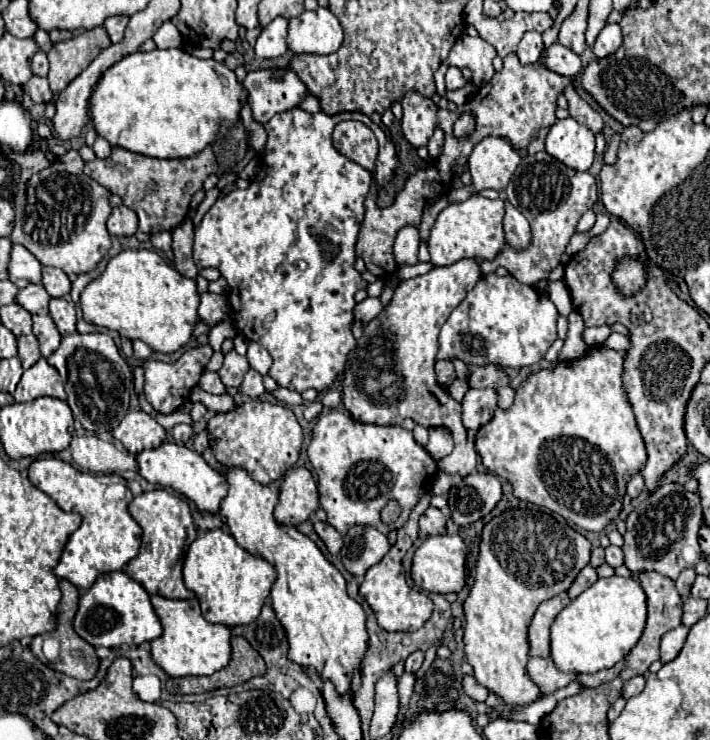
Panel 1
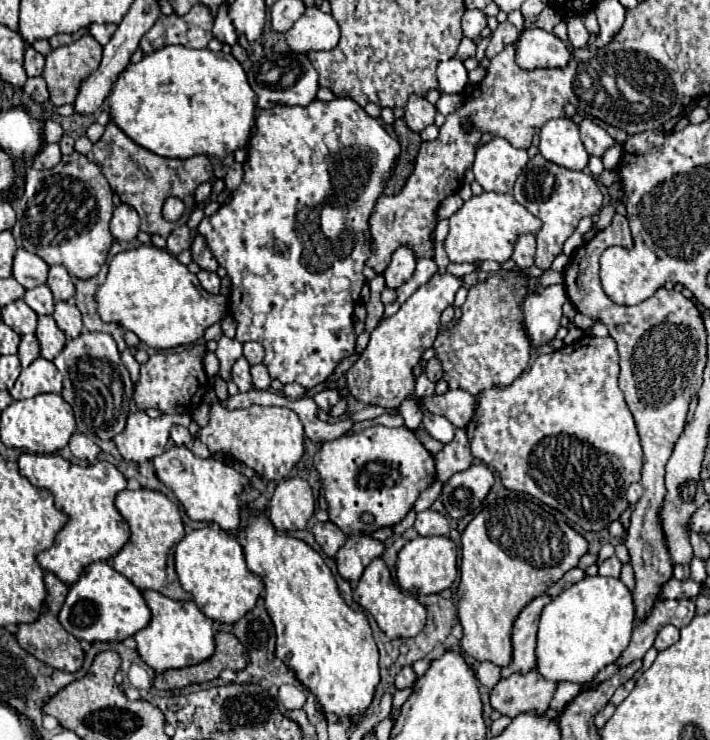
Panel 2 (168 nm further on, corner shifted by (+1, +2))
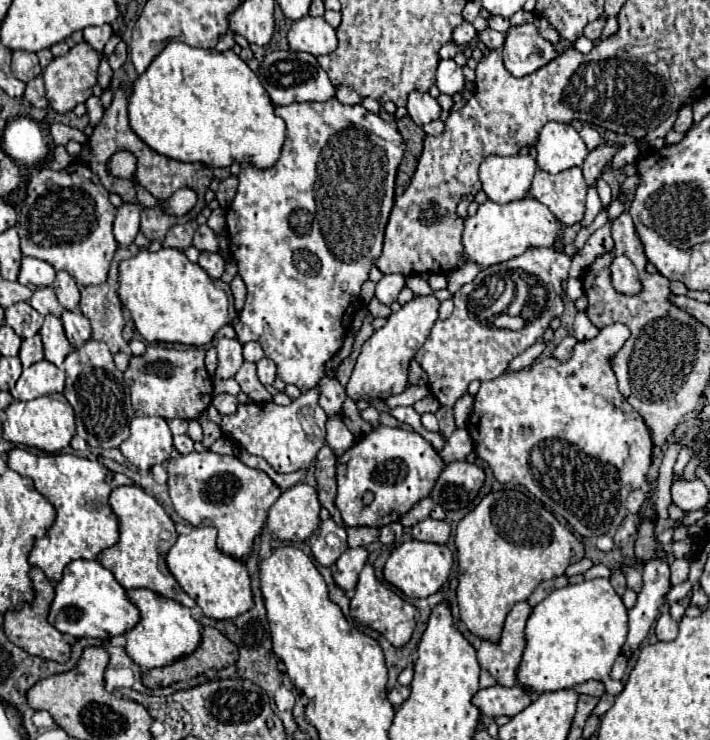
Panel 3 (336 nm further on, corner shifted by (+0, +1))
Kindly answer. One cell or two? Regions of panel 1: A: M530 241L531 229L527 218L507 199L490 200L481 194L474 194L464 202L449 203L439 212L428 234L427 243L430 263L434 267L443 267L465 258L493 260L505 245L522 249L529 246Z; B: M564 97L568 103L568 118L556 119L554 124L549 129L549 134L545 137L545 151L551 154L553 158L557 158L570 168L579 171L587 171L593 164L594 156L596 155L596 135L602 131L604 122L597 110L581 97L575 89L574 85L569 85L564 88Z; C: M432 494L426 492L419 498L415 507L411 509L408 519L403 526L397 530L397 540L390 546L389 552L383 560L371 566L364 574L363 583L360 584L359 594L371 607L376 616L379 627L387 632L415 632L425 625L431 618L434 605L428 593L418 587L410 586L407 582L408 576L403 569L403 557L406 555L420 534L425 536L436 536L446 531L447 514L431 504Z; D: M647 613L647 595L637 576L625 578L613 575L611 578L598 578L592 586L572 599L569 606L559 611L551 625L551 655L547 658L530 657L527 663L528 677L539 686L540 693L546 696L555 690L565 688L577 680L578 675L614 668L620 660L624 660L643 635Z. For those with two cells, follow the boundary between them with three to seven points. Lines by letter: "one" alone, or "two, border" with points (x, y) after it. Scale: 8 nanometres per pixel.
A: two, border (504, 199), (504, 214), (501, 223), (506, 244)
B: two, border (569, 115), (586, 125), (596, 134)
C: two, border (430, 505), (418, 517), (417, 523), (420, 533)
D: two, border (550, 657), (562, 671), (576, 672), (578, 674)

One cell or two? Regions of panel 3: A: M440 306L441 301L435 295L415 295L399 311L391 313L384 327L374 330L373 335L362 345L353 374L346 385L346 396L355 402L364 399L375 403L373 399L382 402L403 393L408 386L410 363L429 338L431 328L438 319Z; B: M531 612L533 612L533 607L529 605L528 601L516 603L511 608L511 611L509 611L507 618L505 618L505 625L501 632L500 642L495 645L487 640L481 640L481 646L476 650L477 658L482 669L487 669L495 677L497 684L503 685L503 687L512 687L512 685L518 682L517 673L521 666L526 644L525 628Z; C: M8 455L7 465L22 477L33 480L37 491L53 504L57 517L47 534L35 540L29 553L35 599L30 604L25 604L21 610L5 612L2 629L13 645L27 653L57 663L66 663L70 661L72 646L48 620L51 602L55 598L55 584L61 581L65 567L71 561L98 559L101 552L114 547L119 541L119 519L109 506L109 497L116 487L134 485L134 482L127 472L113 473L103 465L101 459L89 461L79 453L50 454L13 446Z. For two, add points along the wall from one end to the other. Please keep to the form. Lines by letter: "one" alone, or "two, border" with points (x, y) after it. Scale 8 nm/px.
A: one
B: one
C: two, border (32, 566), (37, 566), (54, 585)

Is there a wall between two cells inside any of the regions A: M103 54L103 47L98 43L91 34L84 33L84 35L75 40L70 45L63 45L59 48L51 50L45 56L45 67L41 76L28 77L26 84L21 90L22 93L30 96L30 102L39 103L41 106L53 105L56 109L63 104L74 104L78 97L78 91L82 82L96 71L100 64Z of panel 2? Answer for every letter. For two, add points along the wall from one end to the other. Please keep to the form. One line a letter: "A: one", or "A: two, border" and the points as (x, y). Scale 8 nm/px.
A: two, border (41, 74), (47, 87), (49, 103)

